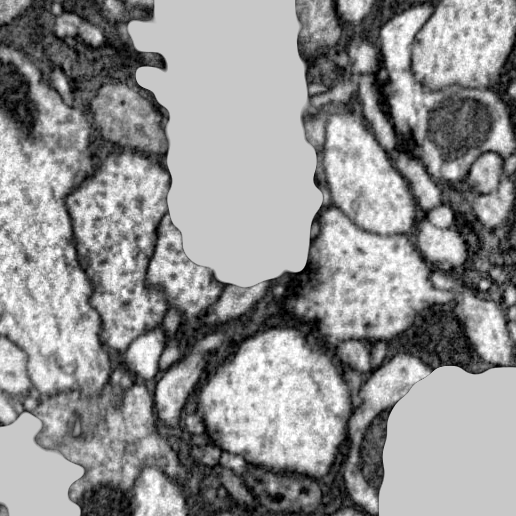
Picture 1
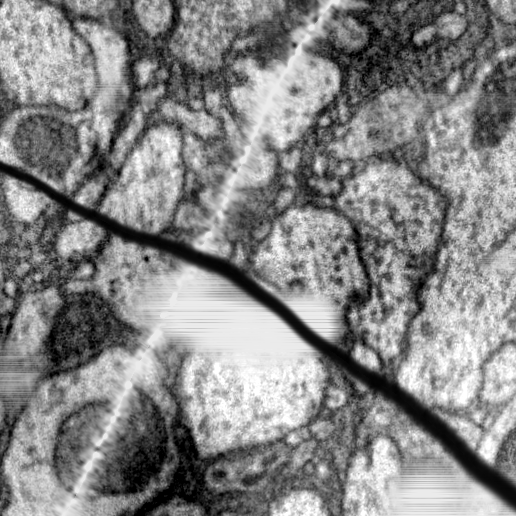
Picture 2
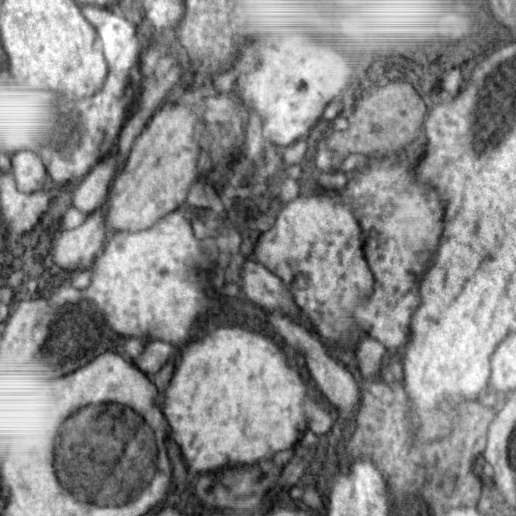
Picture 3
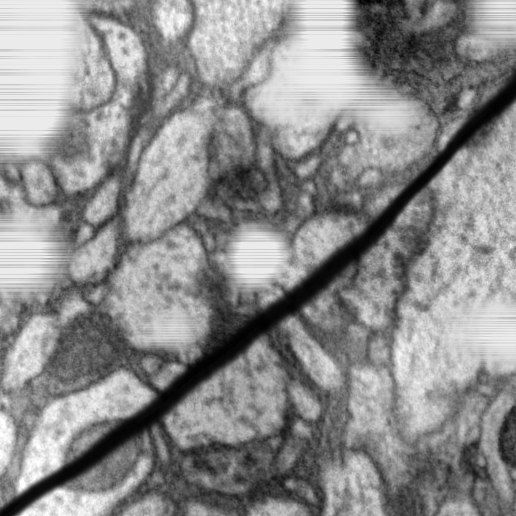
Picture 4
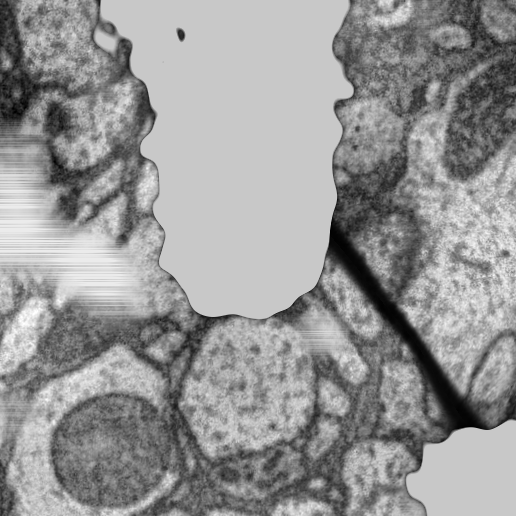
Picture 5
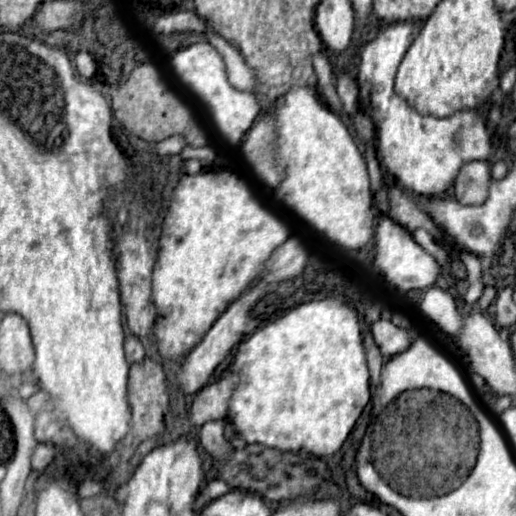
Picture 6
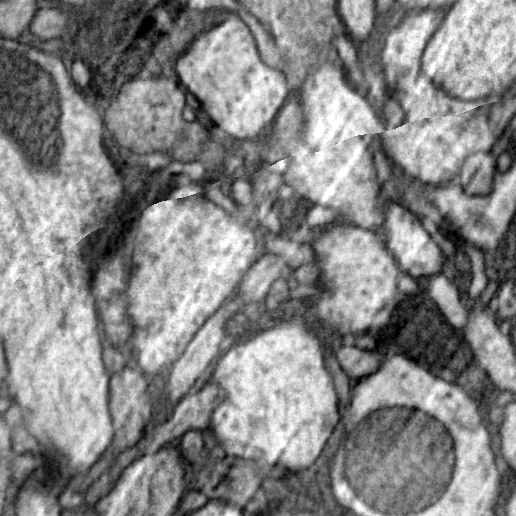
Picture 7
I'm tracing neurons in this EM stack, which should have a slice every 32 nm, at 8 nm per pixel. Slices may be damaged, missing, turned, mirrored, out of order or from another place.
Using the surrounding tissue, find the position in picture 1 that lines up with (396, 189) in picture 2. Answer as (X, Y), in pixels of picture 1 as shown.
(117, 186)

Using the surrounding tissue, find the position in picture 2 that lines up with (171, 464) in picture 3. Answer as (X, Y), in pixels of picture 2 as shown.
(179, 450)

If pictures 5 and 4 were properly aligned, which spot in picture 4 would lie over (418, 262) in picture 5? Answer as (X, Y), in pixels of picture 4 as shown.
(425, 238)

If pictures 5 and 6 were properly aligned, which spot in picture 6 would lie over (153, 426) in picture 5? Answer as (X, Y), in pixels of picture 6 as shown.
(387, 420)

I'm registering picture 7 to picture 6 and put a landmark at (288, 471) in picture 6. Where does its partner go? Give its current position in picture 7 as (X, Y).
(265, 485)

